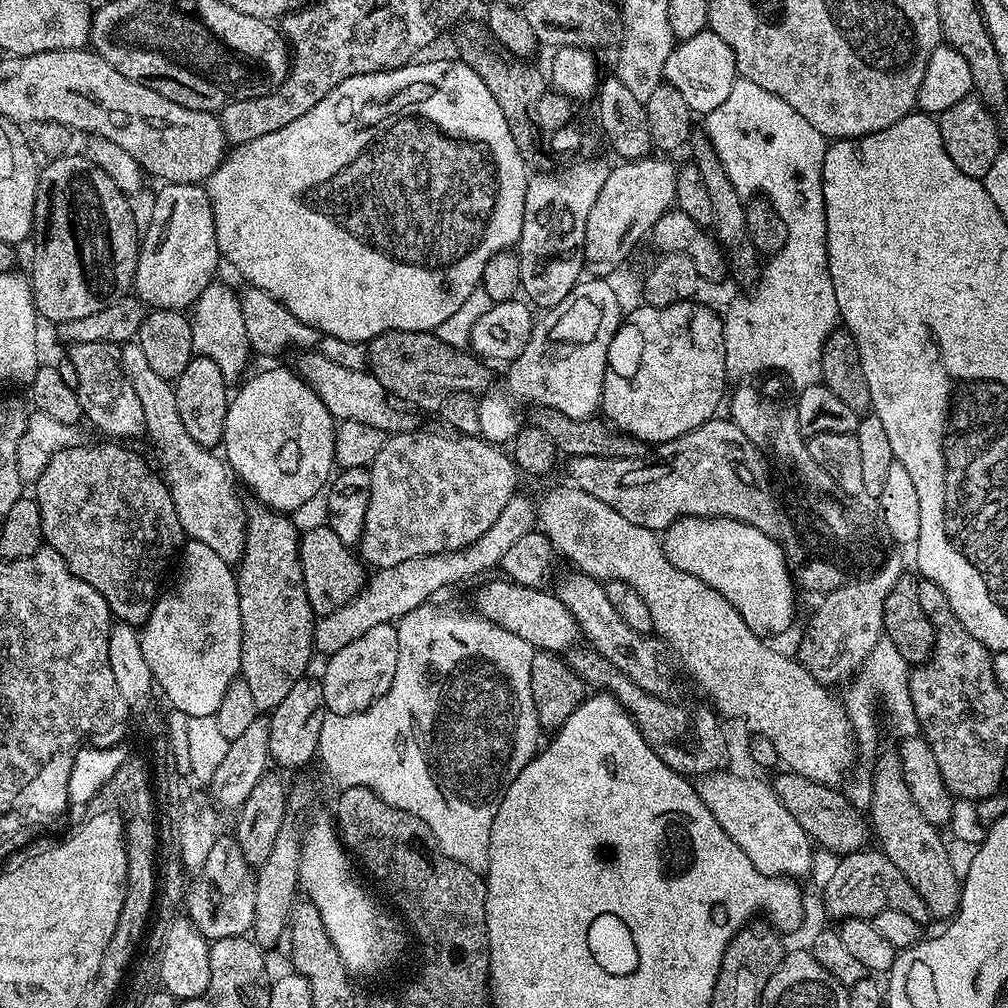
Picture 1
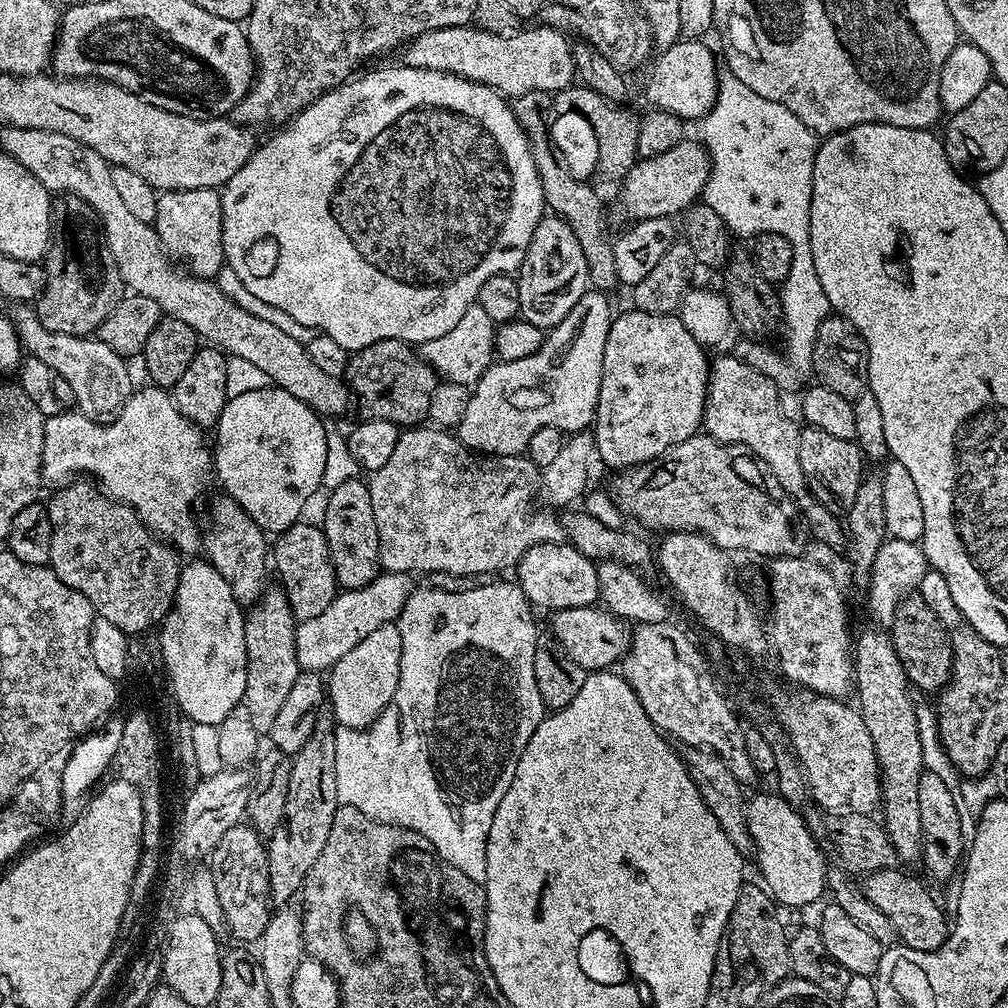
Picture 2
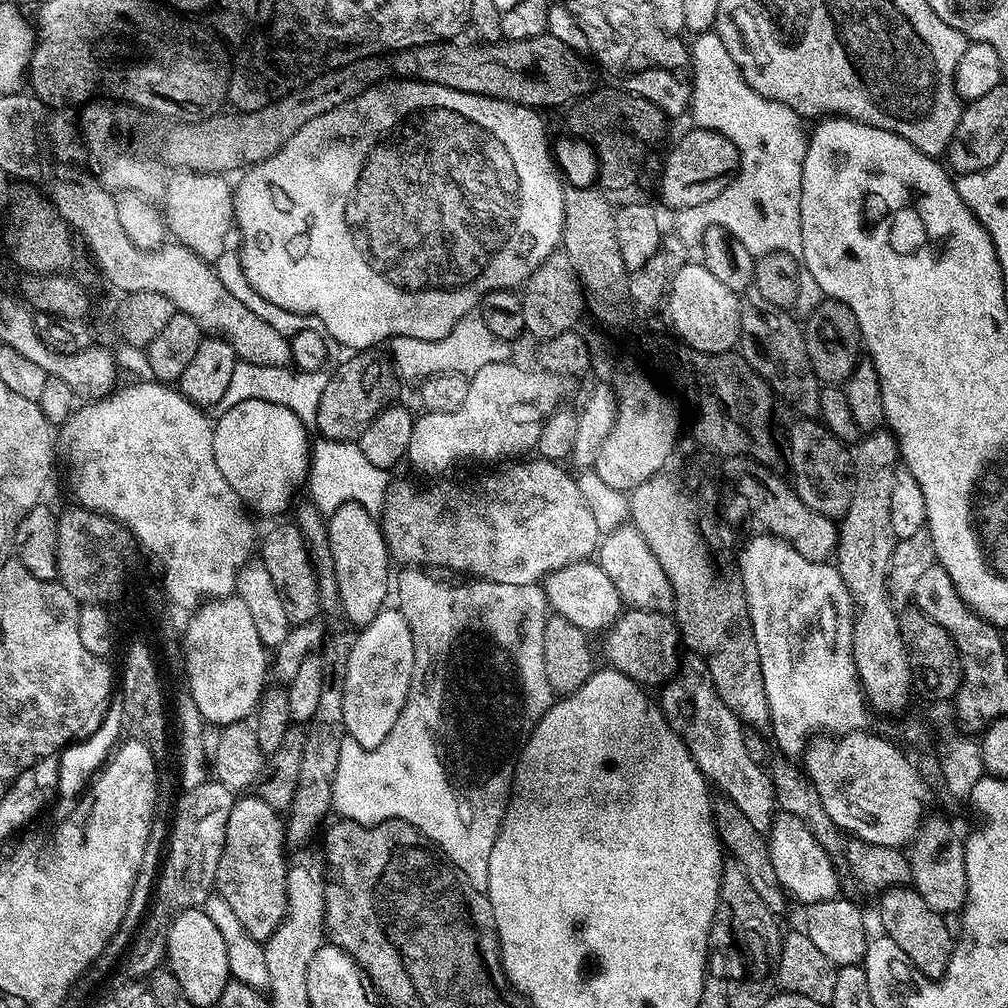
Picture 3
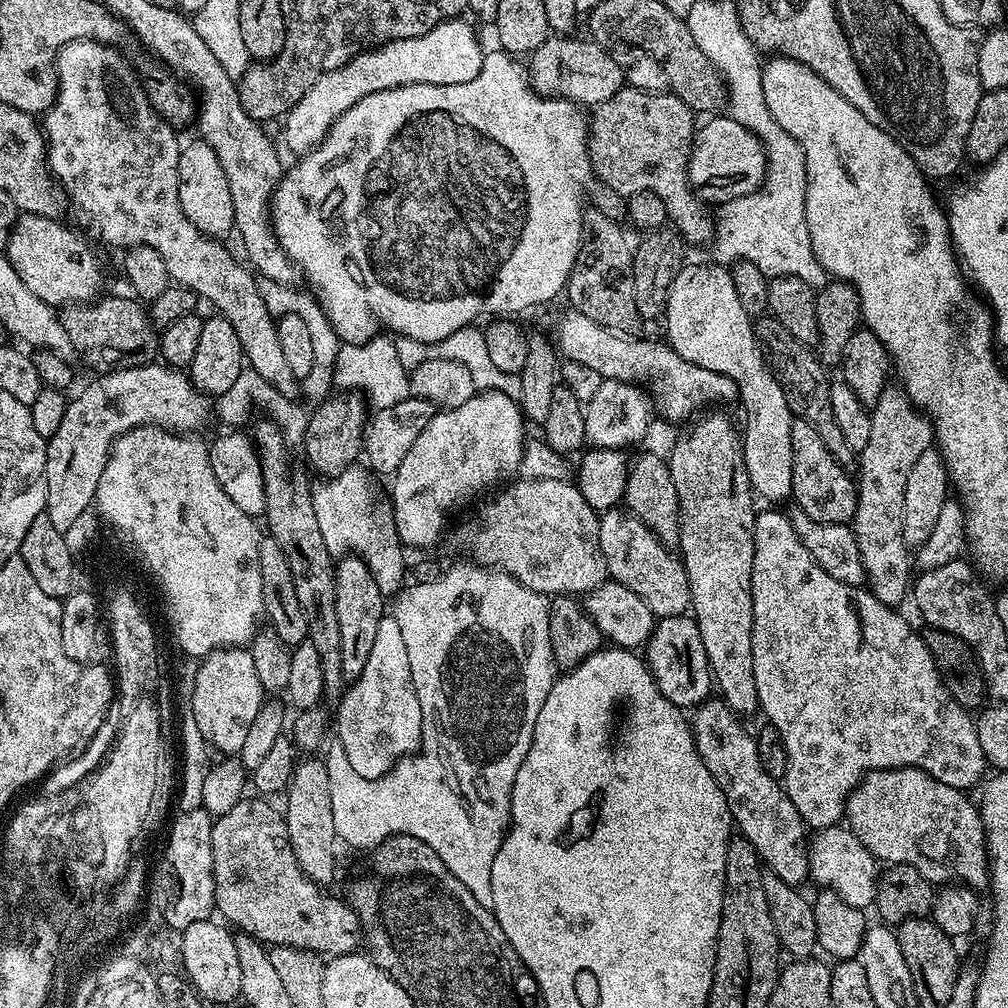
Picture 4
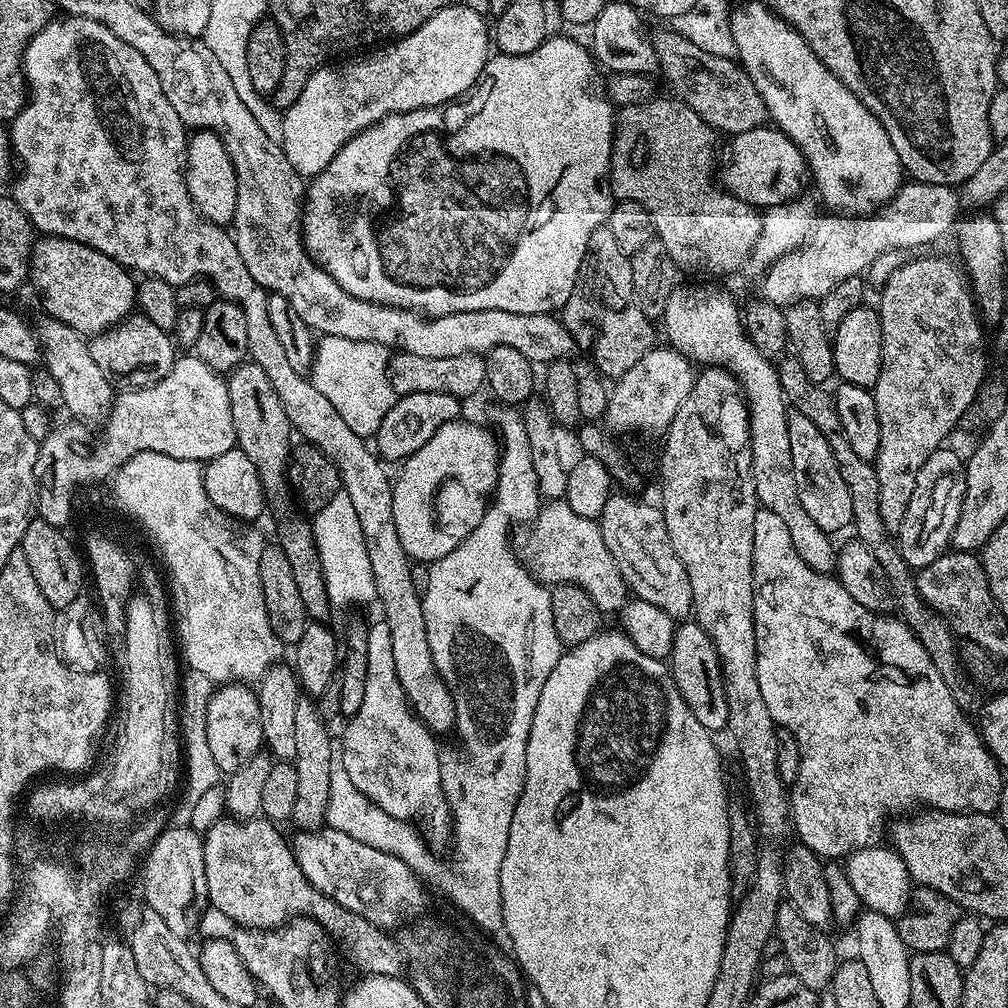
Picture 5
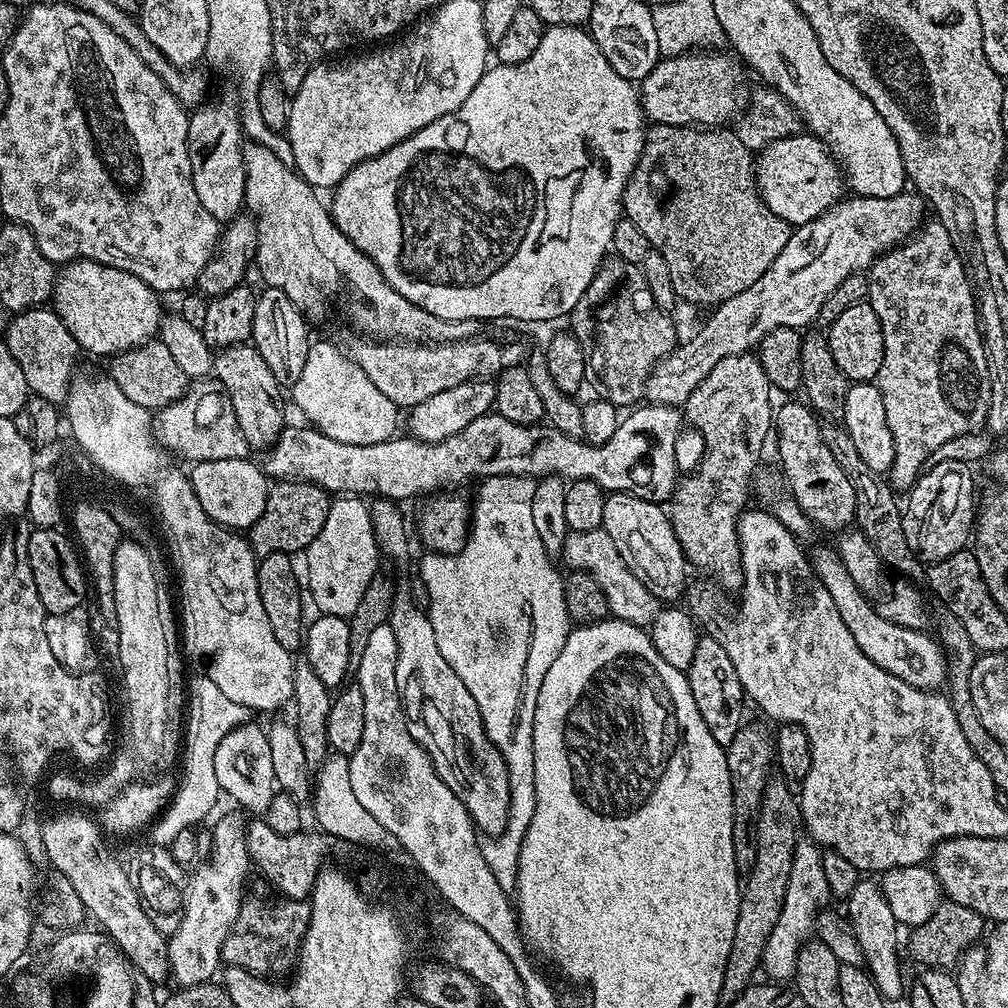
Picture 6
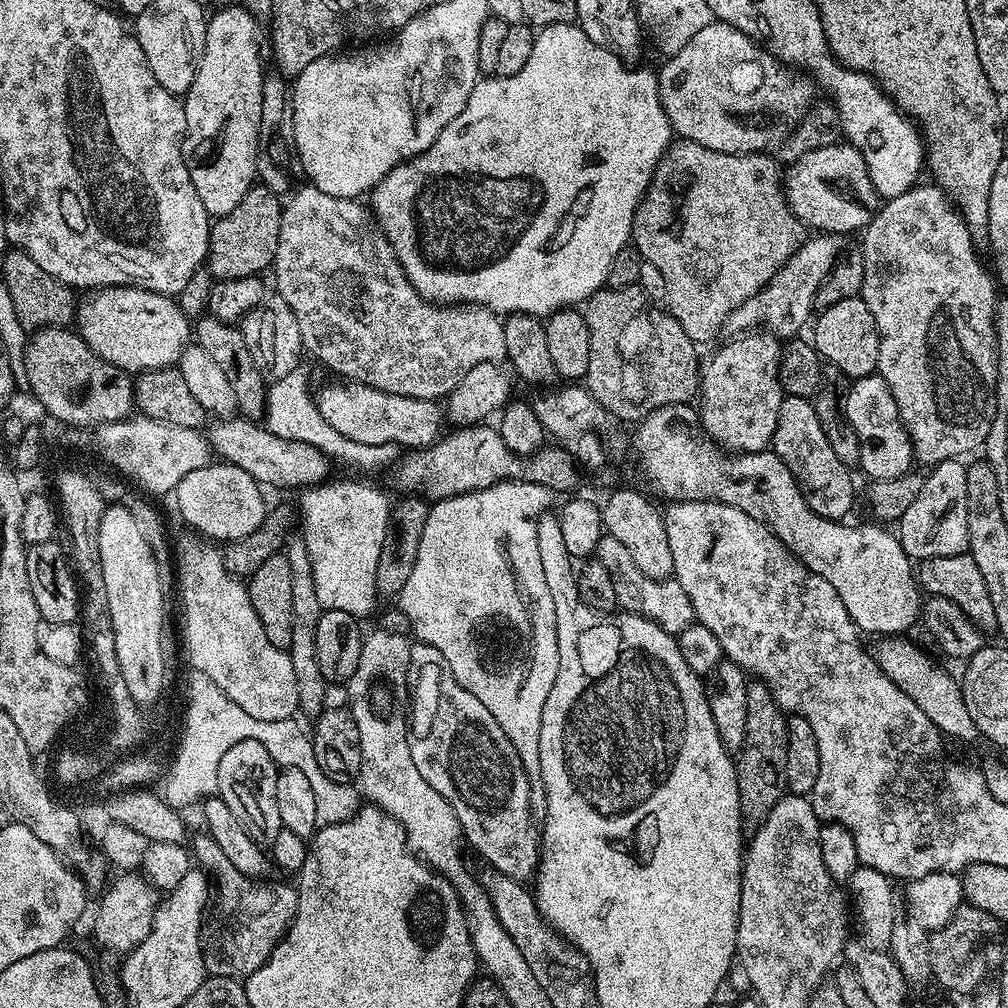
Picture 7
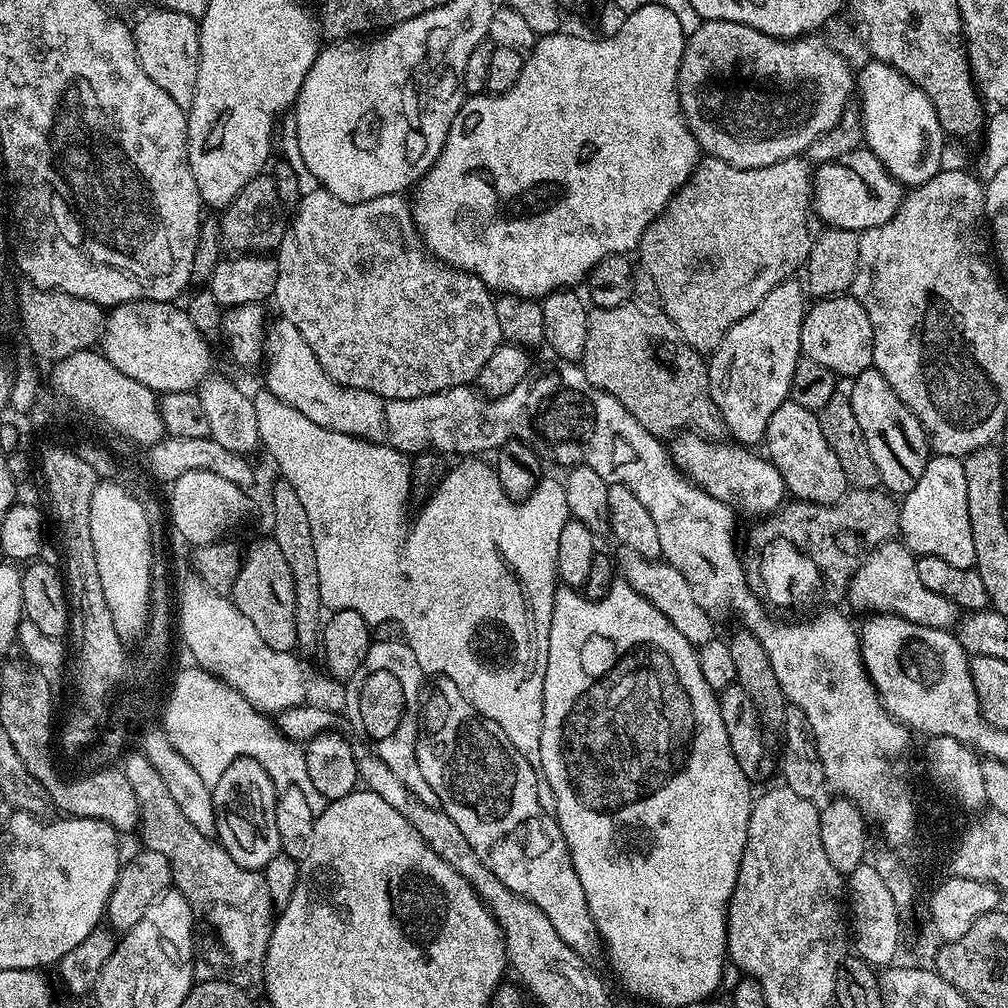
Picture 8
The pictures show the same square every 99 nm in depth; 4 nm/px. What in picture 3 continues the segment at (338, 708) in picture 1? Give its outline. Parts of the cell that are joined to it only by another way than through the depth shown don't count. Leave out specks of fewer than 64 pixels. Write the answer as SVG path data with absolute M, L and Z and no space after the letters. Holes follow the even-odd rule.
M382 610L374 618L374 622L363 625L359 629L360 634L356 641L351 641L346 662L346 686L342 690L342 718L347 739L363 750L371 750L382 746L386 734L394 730L394 722L402 714L406 706L406 698L412 681L414 668L414 644L410 628L406 626L406 620L398 610Z

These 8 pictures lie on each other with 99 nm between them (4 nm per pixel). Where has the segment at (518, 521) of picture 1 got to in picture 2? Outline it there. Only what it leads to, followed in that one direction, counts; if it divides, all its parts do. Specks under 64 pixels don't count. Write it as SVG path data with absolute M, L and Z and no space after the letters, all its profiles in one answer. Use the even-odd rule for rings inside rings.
M406 572L379 573L366 587L345 589L334 602L315 618L301 621L296 627L296 657L305 671L324 672L331 669L368 634L384 624L399 619L401 610L414 591L413 577Z

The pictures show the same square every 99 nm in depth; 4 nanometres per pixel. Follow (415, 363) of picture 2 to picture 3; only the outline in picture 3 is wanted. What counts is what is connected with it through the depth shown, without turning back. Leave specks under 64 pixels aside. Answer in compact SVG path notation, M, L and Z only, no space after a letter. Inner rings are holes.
M368 350L349 355L352 357L337 372L335 370L331 373L326 384L326 390L322 392L322 398L318 404L314 425L315 431L320 431L324 440L359 441L360 435L366 430L366 426L370 426L370 422L374 422L374 418L378 418L380 411L389 407L395 401L392 399L396 396L396 382L398 383L398 380L390 367L389 361L384 358L379 360L378 357L372 355L376 354Z

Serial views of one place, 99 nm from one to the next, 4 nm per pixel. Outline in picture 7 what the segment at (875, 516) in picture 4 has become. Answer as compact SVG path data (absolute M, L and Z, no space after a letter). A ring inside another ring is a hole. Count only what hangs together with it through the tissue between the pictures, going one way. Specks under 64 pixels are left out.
M935 182L917 183L915 188L906 190L906 194L898 194L885 199L880 211L873 216L867 228L863 229L864 273L862 274L862 290L859 297L870 306L870 314L874 314L876 329L880 335L878 342L878 374L890 386L890 394L894 394L894 402L898 406L898 414L908 431L912 443L912 454L917 461L927 466L935 465L945 459L944 448L961 448L964 452L972 452L983 445L986 434L990 434L990 422L994 422L994 406L996 405L996 306L998 293L994 276L984 269L980 256L976 253L977 241L972 239L968 224L962 214Z

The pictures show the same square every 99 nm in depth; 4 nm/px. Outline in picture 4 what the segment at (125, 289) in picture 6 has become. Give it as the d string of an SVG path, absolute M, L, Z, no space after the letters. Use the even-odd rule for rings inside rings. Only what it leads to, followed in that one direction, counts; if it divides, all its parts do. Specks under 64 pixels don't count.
M39 212L17 215L16 225L8 239L6 255L14 266L18 278L26 282L27 288L42 302L53 306L86 304L101 295L100 264L88 244L75 236L59 219L41 216Z

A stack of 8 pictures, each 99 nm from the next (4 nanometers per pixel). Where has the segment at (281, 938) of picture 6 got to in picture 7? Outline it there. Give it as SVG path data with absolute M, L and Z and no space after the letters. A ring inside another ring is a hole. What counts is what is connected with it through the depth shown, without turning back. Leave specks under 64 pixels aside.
M207 834L194 837L192 844L190 840L190 852L201 869L212 868L216 875L215 900L200 931L207 975L246 978L267 962L288 931L296 916L298 891L293 885L291 888L288 884L267 884L267 879L247 876L234 870L234 866L230 866L230 858L218 850Z

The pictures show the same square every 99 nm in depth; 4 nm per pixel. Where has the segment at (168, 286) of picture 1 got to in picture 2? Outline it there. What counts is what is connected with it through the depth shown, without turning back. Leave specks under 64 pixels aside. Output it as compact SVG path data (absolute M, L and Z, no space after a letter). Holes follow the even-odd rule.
M217 189L164 192L156 201L154 227L169 257L175 258L181 265L188 264L187 271L191 275L215 278L219 276L221 268L225 267L222 202Z

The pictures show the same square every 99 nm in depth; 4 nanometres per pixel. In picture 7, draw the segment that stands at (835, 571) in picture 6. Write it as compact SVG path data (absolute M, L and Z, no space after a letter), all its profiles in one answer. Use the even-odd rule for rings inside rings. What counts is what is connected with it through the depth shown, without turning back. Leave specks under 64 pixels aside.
M896 634L891 638L880 638L874 651L876 665L905 692L910 699L934 722L934 726L945 737L953 736L956 740L981 739L978 726L974 726L974 718L970 718L970 710L966 710L964 690L959 679L956 680L944 668L939 668L918 645L912 640L904 640L903 635Z

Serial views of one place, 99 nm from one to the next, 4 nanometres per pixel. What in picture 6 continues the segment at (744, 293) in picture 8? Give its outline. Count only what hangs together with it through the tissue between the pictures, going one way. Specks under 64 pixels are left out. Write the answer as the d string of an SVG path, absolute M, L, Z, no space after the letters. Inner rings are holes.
M700 126L695 131L661 131L659 127L649 127L644 137L642 154L638 158L631 178L628 180L628 185L624 187L622 212L626 219L634 222L634 226L638 226L638 230L642 230L642 234L646 234L649 249L662 254L662 258L670 270L670 282L674 282L677 297L683 303L685 300L688 304L701 304L704 308L709 307L708 309L734 298L734 294L742 294L742 290L746 290L746 286L754 286L754 282L758 282L758 278L762 278L762 274L766 274L770 262L774 262L774 258L778 258L778 254L782 254L782 246L786 246L786 242L792 237L792 228L782 218L778 218L778 214L774 214L774 210L770 210L770 206L766 206L766 202L760 197L760 191L756 188L753 152L746 146L742 146L742 138L738 138L735 130L728 126L715 128Z

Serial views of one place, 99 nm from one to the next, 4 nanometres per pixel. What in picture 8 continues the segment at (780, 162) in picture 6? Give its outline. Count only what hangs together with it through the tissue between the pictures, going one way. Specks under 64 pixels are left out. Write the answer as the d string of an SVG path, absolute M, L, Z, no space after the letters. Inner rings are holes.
M866 146L819 165L812 177L812 207L816 209L817 217L825 225L851 232L861 233L890 222L905 195L905 185L895 180Z

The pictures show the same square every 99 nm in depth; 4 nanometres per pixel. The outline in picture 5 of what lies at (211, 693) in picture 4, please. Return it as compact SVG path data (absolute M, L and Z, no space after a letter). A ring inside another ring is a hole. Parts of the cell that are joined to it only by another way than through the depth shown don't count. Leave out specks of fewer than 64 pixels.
M233 682L219 685L208 700L204 725L213 760L219 766L221 773L235 772L239 766L250 762L256 753L262 750L264 735L260 704L256 700L255 691L247 683Z

